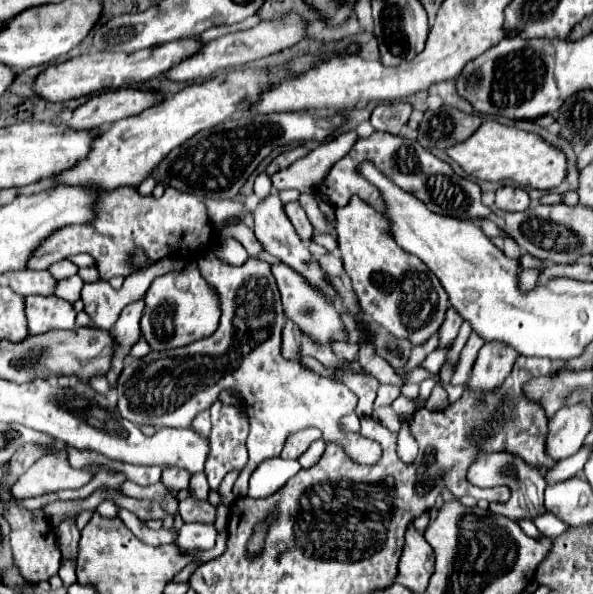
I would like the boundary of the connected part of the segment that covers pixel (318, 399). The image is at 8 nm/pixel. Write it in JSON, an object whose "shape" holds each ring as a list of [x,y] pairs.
{"shape":[[[206,252],[206,256],[198,258],[198,268],[220,300],[222,316],[218,330],[212,336],[182,348],[150,352],[140,360],[126,360],[116,386],[120,416],[138,426],[190,428],[194,416],[208,410],[220,390],[236,390],[250,418],[250,434],[246,438],[250,460],[234,482],[236,498],[246,496],[248,478],[262,460],[280,456],[288,434],[310,426],[320,428],[326,442],[344,446],[354,462],[376,464],[382,454],[380,446],[360,438],[360,434],[346,434],[340,428],[340,418],[356,408],[356,394],[346,386],[316,374],[302,362],[282,358],[280,332],[284,326],[284,312],[276,280],[268,274],[268,264],[250,258],[242,266],[228,266],[212,252]]]}

